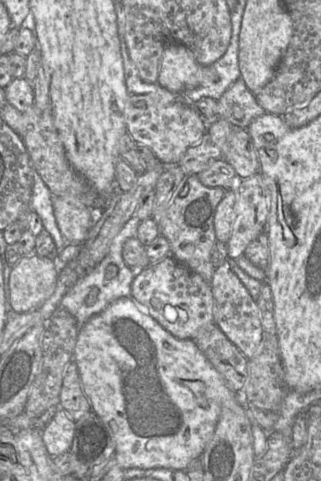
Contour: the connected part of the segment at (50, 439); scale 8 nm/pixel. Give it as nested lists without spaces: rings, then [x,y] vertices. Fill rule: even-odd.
[[[62,408],[41,430],[41,437],[51,457],[69,451],[75,434],[75,421]]]

